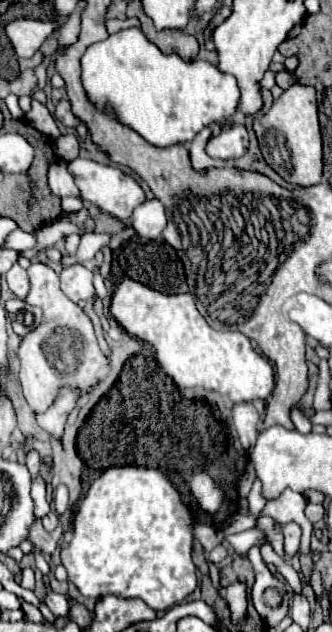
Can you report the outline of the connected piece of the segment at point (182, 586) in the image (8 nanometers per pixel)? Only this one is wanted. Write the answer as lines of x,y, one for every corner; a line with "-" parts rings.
125,465
125,467
111,467
107,469
99,479
95,479
87,491
87,495
81,499
79,503
79,511
73,519
73,539
69,545
65,545
61,549
61,563
67,569
69,581
85,595
85,597
105,597
105,595
115,595
121,599
143,599
151,609
155,611
167,611
179,603
185,601
187,595
191,595
197,587
197,567
193,563
193,519
191,513
187,509
187,505
181,501
179,491
173,487
173,483
167,479
165,473
161,473
159,469
151,469
151,467
137,467
137,465

